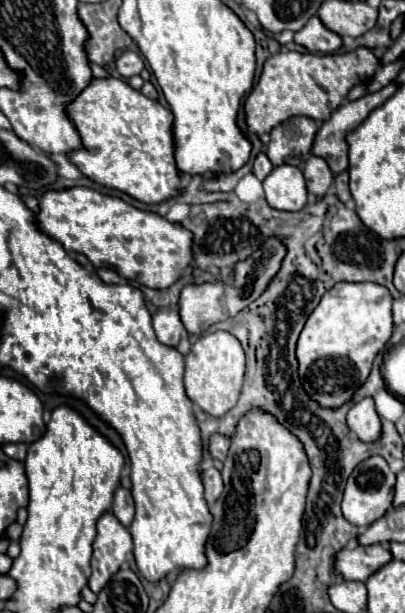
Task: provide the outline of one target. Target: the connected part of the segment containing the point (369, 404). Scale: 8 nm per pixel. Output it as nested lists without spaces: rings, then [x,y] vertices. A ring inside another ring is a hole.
[[[362,398],[348,410],[348,426],[350,430],[364,442],[378,440],[380,436],[380,418],[374,408],[372,398]]]

